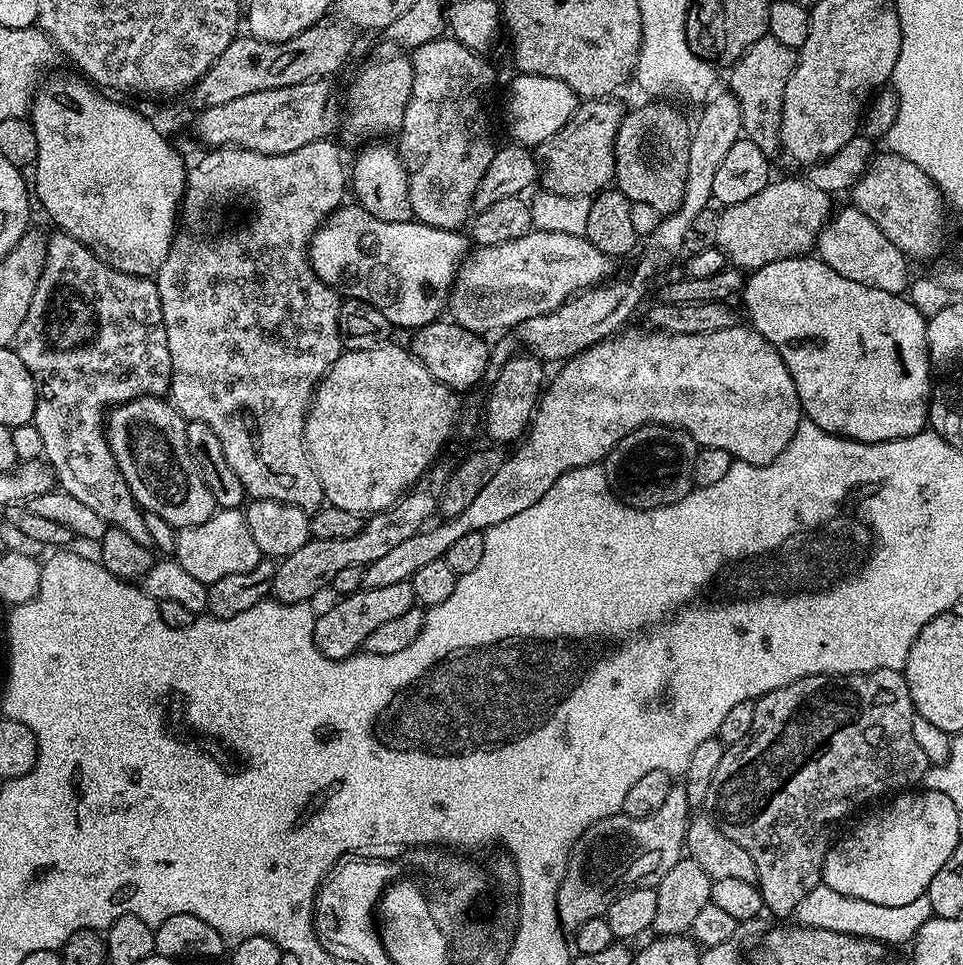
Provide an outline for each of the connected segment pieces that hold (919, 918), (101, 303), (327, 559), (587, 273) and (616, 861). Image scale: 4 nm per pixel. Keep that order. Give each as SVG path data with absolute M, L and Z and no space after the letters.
M823 882L797 906L794 920L797 925L809 928L835 928L837 932L855 932L861 936L887 942L889 945L900 942L909 943L914 940L918 930L928 919L931 919L932 907L925 894L903 906L879 906L874 902L862 902L858 898L850 898L838 894L838 890L830 890Z
M57 231L55 235L48 236L48 249L46 250L42 278L38 278L38 290L34 290L25 321L22 322L14 341L16 352L22 358L22 362L26 362L26 370L30 370L30 374L36 380L36 409L32 423L36 425L38 433L42 437L43 459L46 461L55 483L63 491L74 494L74 498L78 498L78 502L90 506L90 510L94 510L94 514L98 514L98 518L105 520L109 528L126 530L126 534L130 534L130 538L134 538L134 542L151 545L150 530L146 530L145 511L130 494L130 486L126 486L126 478L122 478L122 470L118 470L116 459L108 445L104 425L106 420L104 404L108 404L107 406L124 404L128 400L136 400L139 396L163 397L172 387L170 349L167 345L166 326L162 318L162 303L158 298L158 286L155 279L114 270L106 262L99 260L85 244L78 242L72 236L67 236L64 232Z
M433 466L412 485L411 489L400 497L393 508L385 512L369 515L364 521L364 528L354 538L334 538L333 540L317 540L306 542L294 554L283 557L276 564L276 573L272 579L271 595L283 604L302 604L311 601L311 596L319 594L332 583L334 574L346 566L362 566L367 568L370 562L378 562L389 550L394 550L406 538L414 538L437 515L440 507L440 495L444 483L448 481L447 467Z
M533 230L522 238L514 238L514 242L502 242L489 248L477 247L456 271L456 280L446 301L446 312L452 323L471 332L489 334L510 330L526 322L526 318L538 318L542 314L550 314L550 310L558 310L558 306L585 288L605 283L613 275L612 264L613 257L602 254L602 250L584 236Z
M674 786L670 790L666 802L662 802L662 807L654 810L646 818L627 818L623 821L624 832L616 832L616 816L602 818L594 822L578 838L574 850L568 859L566 874L562 874L562 886L558 886L558 900L556 909L560 924L566 930L574 930L582 926L589 918L604 916L608 911L610 902L614 902L616 892L613 890L623 890L625 888L655 888L666 878L670 871L670 866L674 866L685 855L686 845L684 836L688 833L688 822L690 819L690 809L688 806L688 795L683 786Z

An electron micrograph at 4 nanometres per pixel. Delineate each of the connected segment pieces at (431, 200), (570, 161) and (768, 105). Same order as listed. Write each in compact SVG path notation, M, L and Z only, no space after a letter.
M451 38L426 42L411 53L410 59L412 93L398 133L398 151L408 175L412 214L426 226L460 230L469 223L478 182L482 174L490 170L490 158L494 158L498 147L497 141L492 141L492 132L488 129L488 112L484 109L484 91L492 84L492 68L484 61L483 55Z
M605 98L577 103L574 114L568 119L566 126L562 126L558 134L551 136L548 143L539 145L538 180L547 191L562 196L593 197L613 183L616 175L616 135L625 114L625 109L619 108L614 101L615 99Z
M766 35L758 38L758 42L754 42L754 46L750 46L750 50L746 50L746 54L742 54L742 58L731 65L729 71L732 73L728 76L729 85L727 84L727 87L738 102L738 110L742 116L743 135L750 142L754 142L754 146L758 146L758 150L762 150L770 158L775 157L775 152L778 152L784 91L790 74L796 69L797 59L798 56L794 49L790 46L782 46L782 42L778 42L778 38Z

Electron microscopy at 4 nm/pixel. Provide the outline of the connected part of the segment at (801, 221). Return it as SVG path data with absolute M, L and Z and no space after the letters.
M769 179L758 194L746 198L746 202L727 205L720 212L716 247L723 250L731 267L741 270L755 270L770 266L770 262L811 253L833 211L828 200L831 200L829 193L818 190L807 179Z

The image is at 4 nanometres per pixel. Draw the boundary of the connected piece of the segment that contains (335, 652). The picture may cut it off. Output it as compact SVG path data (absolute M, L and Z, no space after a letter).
M407 580L393 582L390 586L377 588L363 587L359 592L351 592L349 596L337 599L337 604L332 604L323 613L316 617L314 626L314 642L318 650L331 660L345 660L347 656L359 653L363 649L366 637L373 630L378 630L385 622L393 618L402 618L406 610L410 610L417 603L416 595L411 583Z

